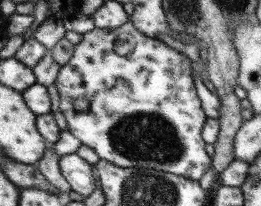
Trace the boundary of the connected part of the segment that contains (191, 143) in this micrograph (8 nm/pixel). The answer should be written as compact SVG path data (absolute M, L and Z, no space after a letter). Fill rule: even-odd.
M131 20L117 29L96 28L89 33L82 34L82 40L75 45L73 56L68 60L65 66L61 66L59 69L59 74L55 81L61 98L59 108L61 109L62 115L66 118L68 131L72 133L72 135L75 135L82 144L86 144L88 147L94 149L102 160L122 168L144 167L199 181L202 175L204 175L204 171L210 169L211 158L204 148L206 142L202 140L202 136L200 135L207 115L198 98L194 83L195 78L191 73L193 73L191 61L184 54L168 46L158 38L148 37L140 33L140 31L132 25ZM76 99L86 99L88 102L88 109L83 112L74 109L74 101L76 101Z

